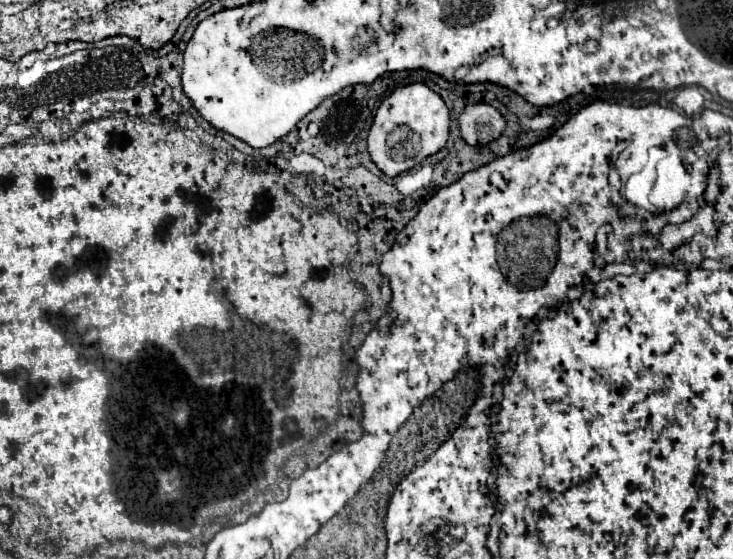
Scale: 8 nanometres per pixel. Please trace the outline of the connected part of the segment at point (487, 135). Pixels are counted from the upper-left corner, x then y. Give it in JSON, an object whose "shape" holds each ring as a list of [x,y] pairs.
{"shape":[[[470,104],[458,118],[460,134],[470,146],[484,146],[496,140],[504,128],[506,120],[490,104]]]}

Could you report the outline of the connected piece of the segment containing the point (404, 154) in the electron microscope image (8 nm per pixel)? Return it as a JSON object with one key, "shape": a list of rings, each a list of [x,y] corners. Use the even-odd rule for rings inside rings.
{"shape":[[[406,84],[396,88],[380,104],[368,132],[368,152],[372,162],[390,178],[414,168],[424,158],[444,148],[450,130],[450,112],[444,100],[426,84]]]}

